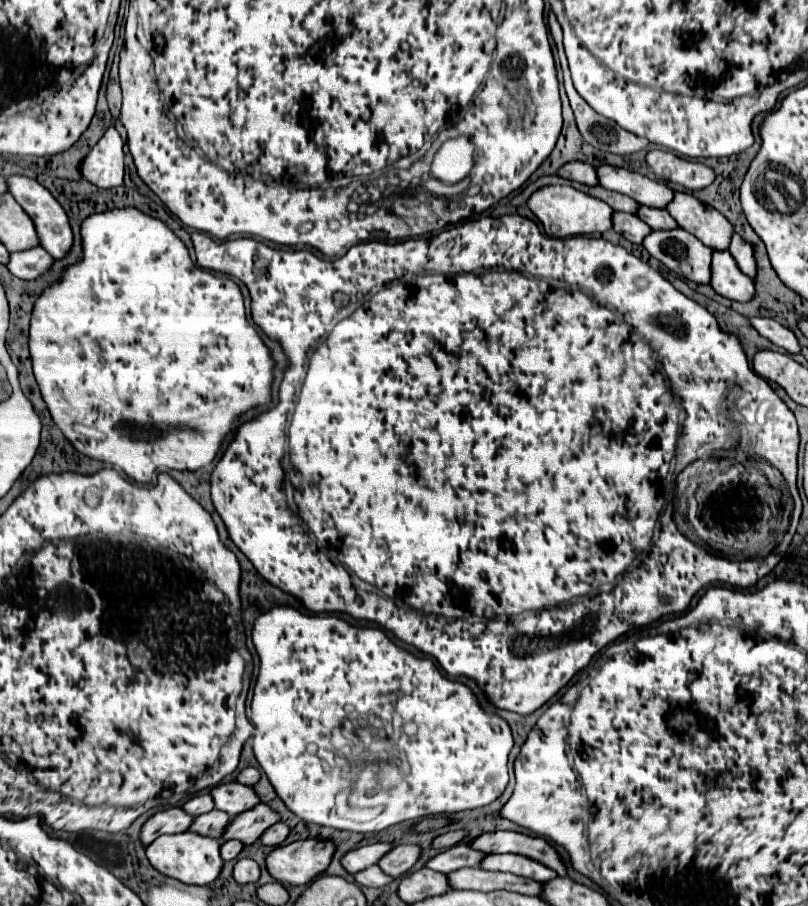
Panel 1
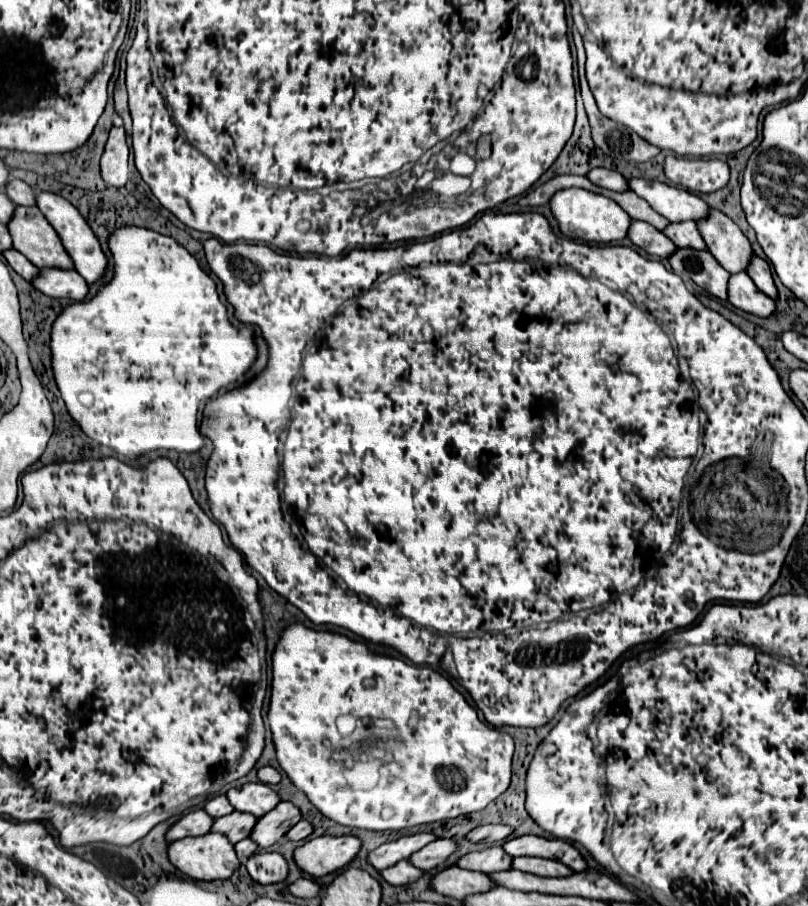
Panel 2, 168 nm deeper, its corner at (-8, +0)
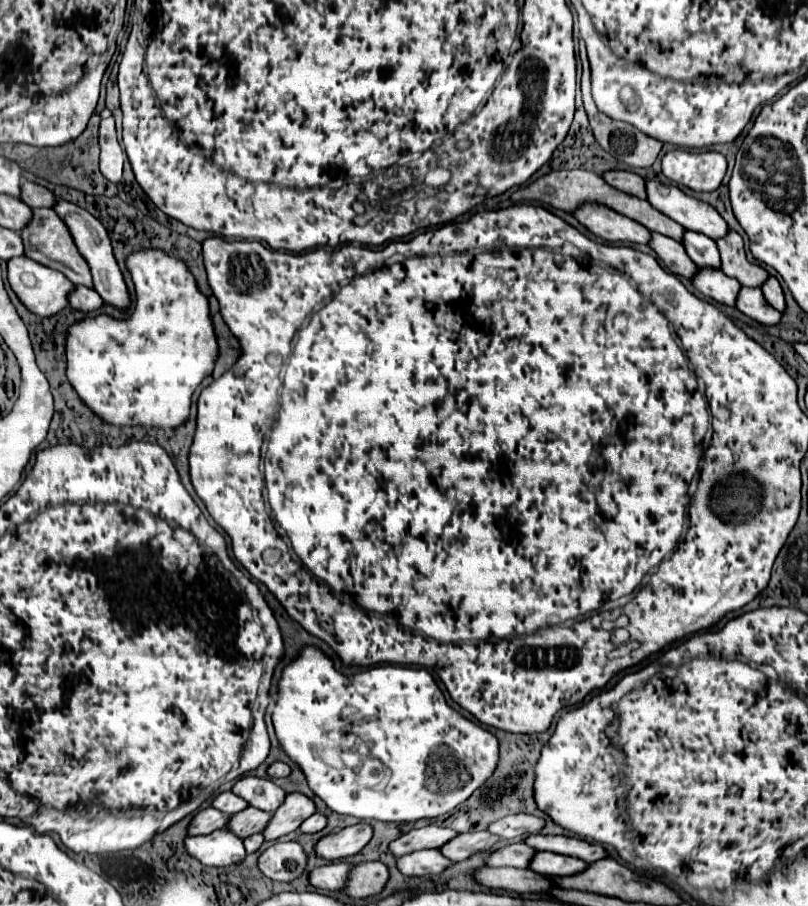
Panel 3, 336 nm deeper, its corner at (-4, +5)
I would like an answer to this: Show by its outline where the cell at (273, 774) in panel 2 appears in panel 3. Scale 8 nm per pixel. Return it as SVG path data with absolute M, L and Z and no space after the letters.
M281 761L271 763L269 769L267 769L267 775L269 777L287 777L289 773L291 773L291 767L287 763L281 763Z

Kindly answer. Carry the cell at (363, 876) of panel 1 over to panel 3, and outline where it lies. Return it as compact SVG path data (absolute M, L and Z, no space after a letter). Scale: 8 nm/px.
M423 849L423 851L415 851L397 859L397 869L407 877L441 873L449 865L451 861L441 857L437 849Z

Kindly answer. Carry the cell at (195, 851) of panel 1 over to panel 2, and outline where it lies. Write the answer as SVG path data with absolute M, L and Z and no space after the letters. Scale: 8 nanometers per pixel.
M205 834L199 838L175 840L169 846L169 860L195 880L229 878L239 868L239 858L227 836Z

